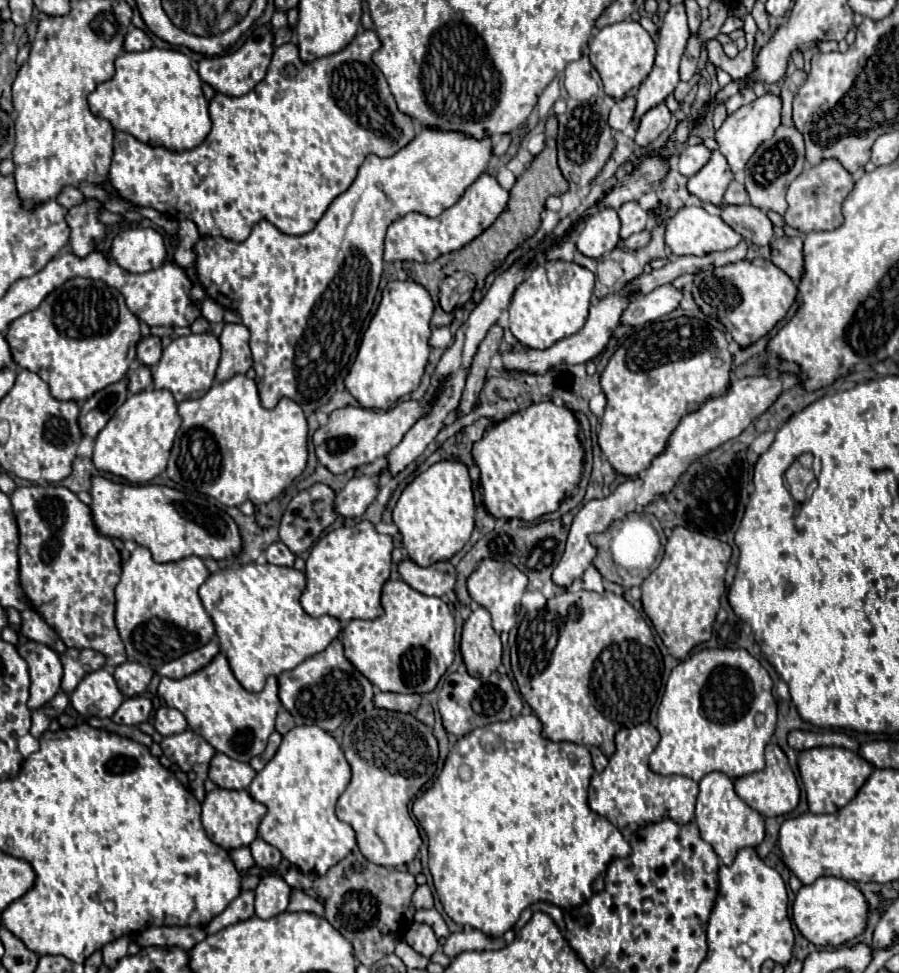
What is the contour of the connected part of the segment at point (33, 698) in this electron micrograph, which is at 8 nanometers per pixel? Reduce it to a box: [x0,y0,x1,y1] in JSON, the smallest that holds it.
[18,641,62,709]

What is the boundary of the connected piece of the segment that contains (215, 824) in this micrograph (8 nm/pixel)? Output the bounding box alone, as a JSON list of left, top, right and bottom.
[202,789,266,849]

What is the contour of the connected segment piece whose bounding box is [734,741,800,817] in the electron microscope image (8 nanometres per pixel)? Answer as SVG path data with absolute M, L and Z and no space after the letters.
M774 741L766 745L766 767L762 771L734 779L734 791L746 805L756 809L762 817L786 815L798 805L798 799L800 799L800 787L788 765L788 757Z

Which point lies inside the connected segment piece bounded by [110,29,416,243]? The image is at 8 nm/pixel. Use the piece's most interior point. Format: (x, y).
(283, 152)

